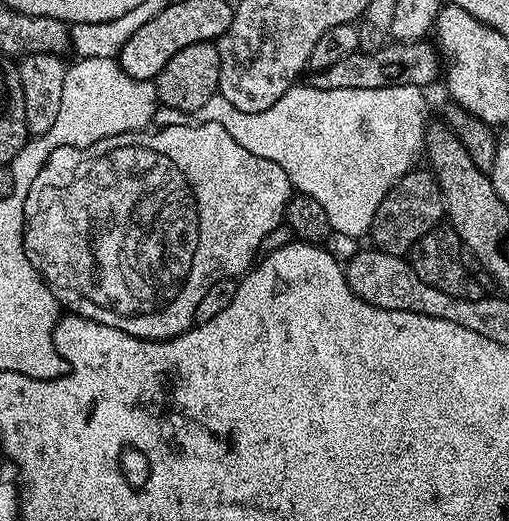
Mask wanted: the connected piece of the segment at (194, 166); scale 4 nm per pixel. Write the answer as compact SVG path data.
M186 121L183 125L119 133L103 141L95 141L95 145L90 147L60 147L47 157L47 165L39 169L39 177L31 181L31 189L27 193L25 251L66 312L123 329L123 333L131 333L136 339L173 339L194 326L195 309L199 309L199 301L203 301L207 289L211 289L215 281L244 276L254 266L263 237L267 237L271 229L282 226L285 210L294 194L293 182L283 169L279 169L279 165L275 165L275 161L247 153L247 149L243 149L243 145L239 145L223 125Z

